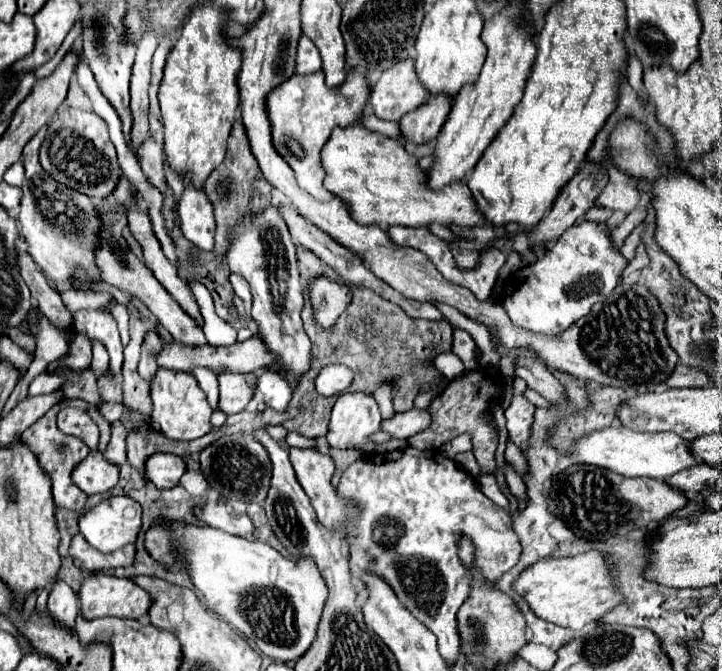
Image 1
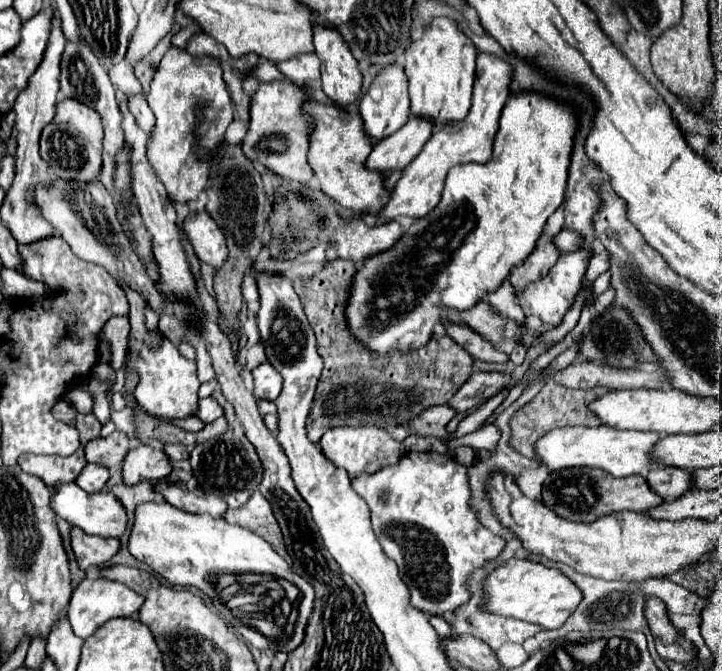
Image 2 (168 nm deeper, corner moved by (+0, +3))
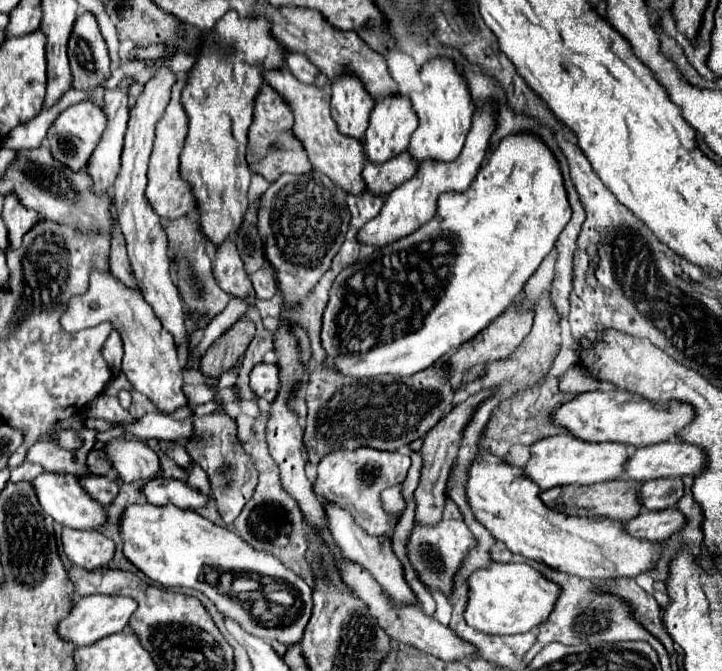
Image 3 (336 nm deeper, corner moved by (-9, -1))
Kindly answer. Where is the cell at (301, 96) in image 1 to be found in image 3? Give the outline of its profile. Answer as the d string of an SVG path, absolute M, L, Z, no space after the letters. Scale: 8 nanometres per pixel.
M264 84L260 88L260 94L254 102L254 122L248 130L248 166L250 166L250 152L252 152L252 168L254 172L262 174L268 182L274 182L280 174L308 174L312 170L312 164L308 160L308 154L302 146L302 142L292 132L294 126L294 114L288 106L288 102L272 90L270 84Z

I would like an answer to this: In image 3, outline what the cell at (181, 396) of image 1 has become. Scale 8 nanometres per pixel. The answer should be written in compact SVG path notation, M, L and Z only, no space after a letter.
M96 270L90 274L88 292L70 298L66 314L60 318L60 324L68 332L78 332L82 328L98 326L100 322L106 320L112 322L114 328L122 334L122 342L124 342L122 372L126 374L134 390L150 398L152 404L166 414L172 414L174 410L188 406L188 398L182 390L184 364L180 360L174 336L162 326L162 322L158 322L158 318L154 318L154 310L146 306L146 300L136 290L126 288L112 274L104 274Z

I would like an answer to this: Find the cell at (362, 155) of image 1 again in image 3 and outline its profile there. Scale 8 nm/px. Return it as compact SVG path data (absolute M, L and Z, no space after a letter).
M268 70L264 72L264 78L290 104L294 112L294 134L304 144L314 170L326 174L340 190L354 196L362 196L366 192L366 184L362 178L362 166L366 164L364 144L356 138L344 138L342 132L336 130L334 118L330 116L330 92L326 88L302 84L290 72L284 70Z

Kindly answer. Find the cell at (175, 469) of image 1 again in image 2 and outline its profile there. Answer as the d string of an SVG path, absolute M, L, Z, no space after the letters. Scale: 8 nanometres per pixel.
M147 444L131 448L123 460L123 484L131 486L141 480L163 480L171 472L169 458L163 450L155 450Z

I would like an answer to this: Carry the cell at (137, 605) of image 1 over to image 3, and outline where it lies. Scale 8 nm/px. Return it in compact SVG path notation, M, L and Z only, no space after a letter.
M90 594L86 598L76 598L76 604L66 620L60 622L60 636L72 640L76 646L90 646L110 634L122 632L128 626L128 620L132 618L134 610L138 604L132 598L126 596L100 596L100 594Z

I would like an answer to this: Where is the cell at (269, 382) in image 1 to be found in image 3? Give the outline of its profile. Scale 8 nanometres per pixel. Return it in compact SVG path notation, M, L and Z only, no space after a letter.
M258 364L250 372L250 386L252 390L264 398L266 402L274 402L274 396L278 396L280 382L278 382L278 366L276 364Z

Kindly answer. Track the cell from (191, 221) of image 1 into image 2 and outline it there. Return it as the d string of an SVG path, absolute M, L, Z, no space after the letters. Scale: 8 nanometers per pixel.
M205 212L191 214L183 224L197 258L215 270L227 262L227 244L219 226Z

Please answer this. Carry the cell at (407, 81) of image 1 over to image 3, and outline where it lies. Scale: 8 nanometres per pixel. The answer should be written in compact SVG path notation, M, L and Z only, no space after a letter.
M392 94L378 100L370 114L370 126L364 138L368 160L386 162L388 158L404 152L416 126L418 118L414 118L410 98L406 98L406 94Z

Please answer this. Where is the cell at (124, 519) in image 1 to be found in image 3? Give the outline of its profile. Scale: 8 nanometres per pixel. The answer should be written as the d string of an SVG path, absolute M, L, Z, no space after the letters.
M42 472L38 478L32 480L32 486L34 486L36 494L38 494L38 500L40 500L42 508L44 508L44 512L50 514L62 526L78 528L78 530L98 530L108 520L106 508L100 502L94 502L94 498L90 498L86 494L86 490L82 490L78 480L74 476L70 476L70 474Z

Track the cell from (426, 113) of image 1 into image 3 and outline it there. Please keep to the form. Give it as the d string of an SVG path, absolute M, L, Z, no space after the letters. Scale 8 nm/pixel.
M398 154L394 162L386 162L386 166L370 166L366 164L362 170L362 178L366 180L366 188L374 194L388 194L398 188L402 182L410 180L416 174L418 166L406 158L406 154Z

